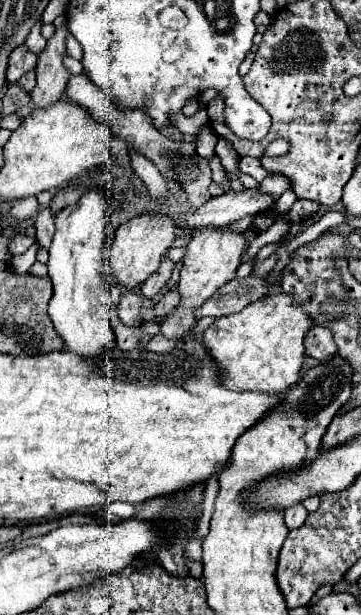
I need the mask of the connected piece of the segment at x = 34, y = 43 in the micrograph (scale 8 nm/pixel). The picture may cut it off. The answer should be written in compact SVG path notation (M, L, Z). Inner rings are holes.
M36 21L34 27L32 27L32 31L26 37L26 47L32 49L34 55L40 55L40 51L44 51L44 47L46 47L46 39L42 37L40 29L42 29L42 21Z

